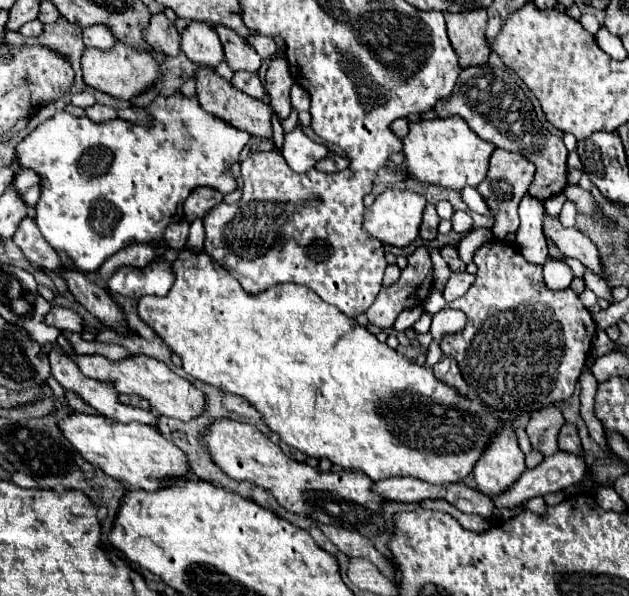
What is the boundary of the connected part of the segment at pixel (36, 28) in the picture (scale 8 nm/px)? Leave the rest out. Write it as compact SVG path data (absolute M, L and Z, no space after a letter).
M33 20L33 22L27 22L19 28L19 34L23 34L25 38L29 36L41 36L43 34L43 24L39 20Z

